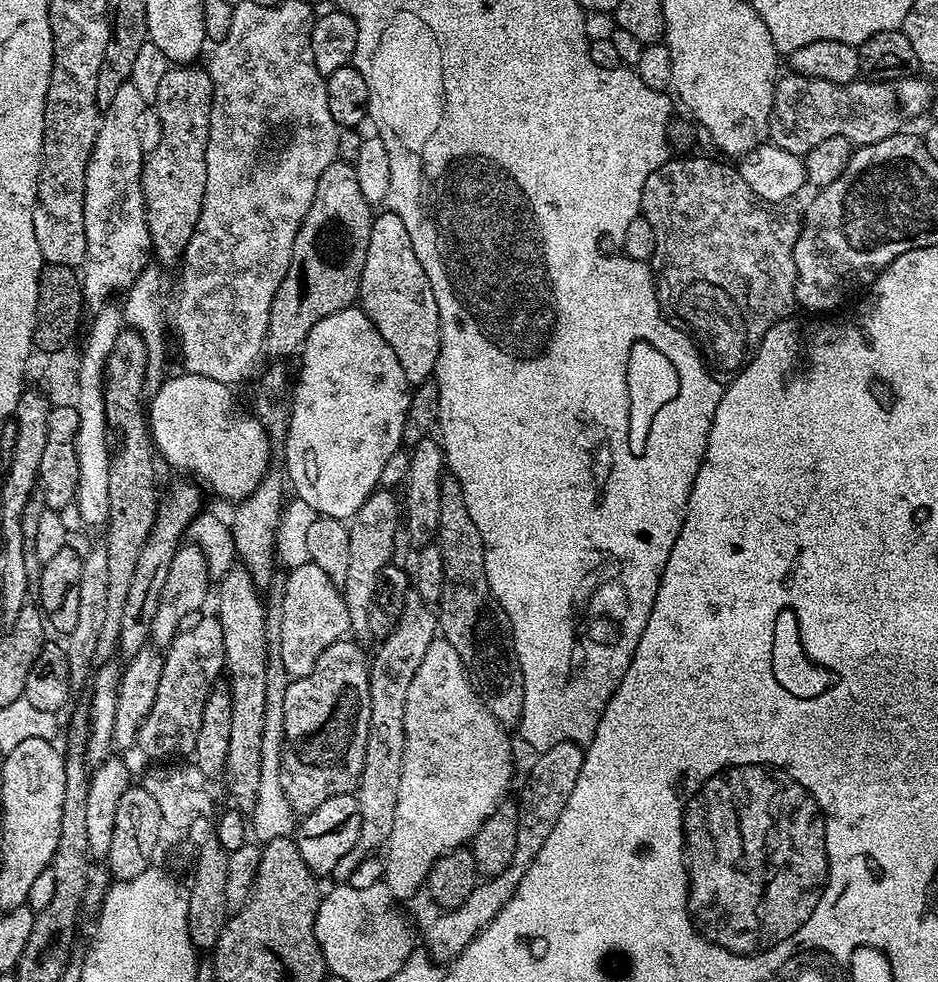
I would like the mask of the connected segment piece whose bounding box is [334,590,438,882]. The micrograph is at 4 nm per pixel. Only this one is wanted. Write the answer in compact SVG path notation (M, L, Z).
M414 590L409 591L406 606L402 606L402 618L398 618L398 626L384 640L379 641L380 649L370 660L368 681L370 682L370 730L366 738L366 758L364 769L360 775L360 785L356 787L355 798L362 814L362 830L358 834L358 842L338 862L334 876L337 881L344 882L356 872L356 867L367 858L368 852L376 847L387 845L390 830L394 830L394 809L398 806L398 782L402 778L402 758L406 750L406 693L410 691L410 682L414 682L414 674L418 674L418 666L422 666L422 658L426 658L426 650L430 650L432 641L438 636L438 616L433 605L427 604Z

